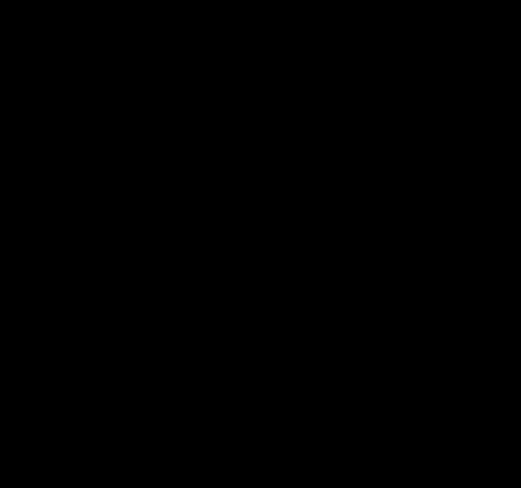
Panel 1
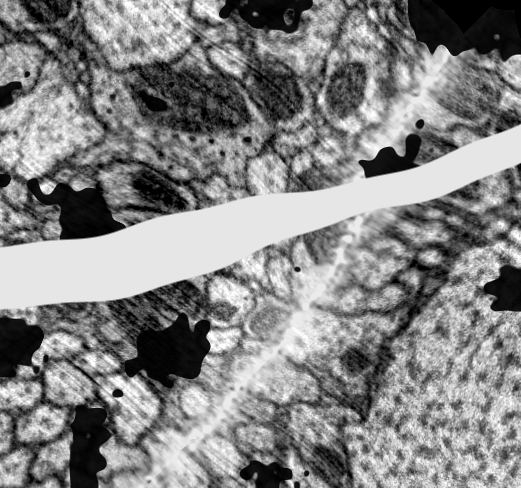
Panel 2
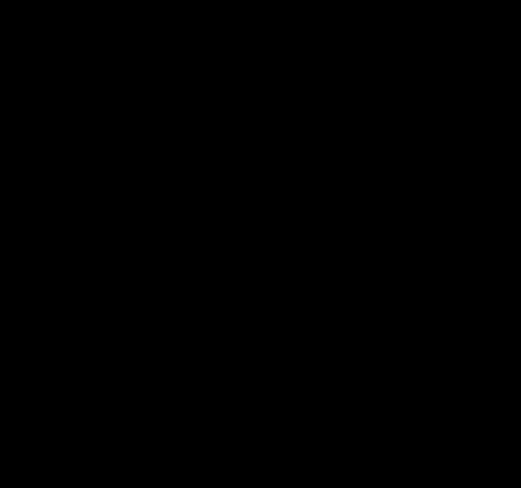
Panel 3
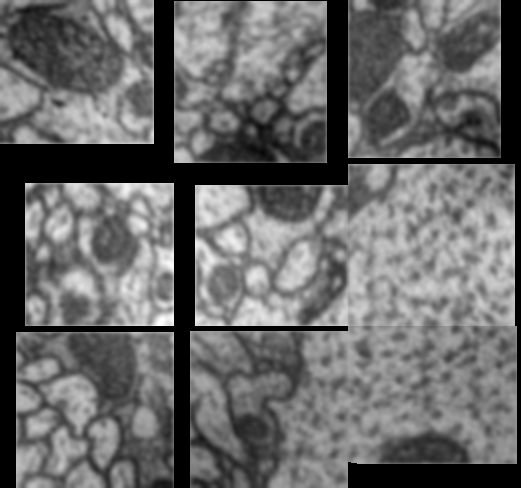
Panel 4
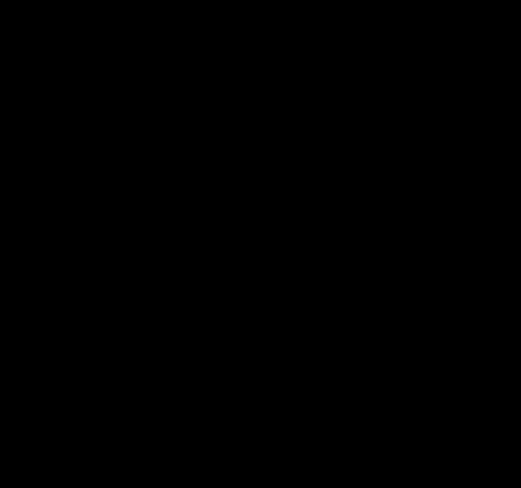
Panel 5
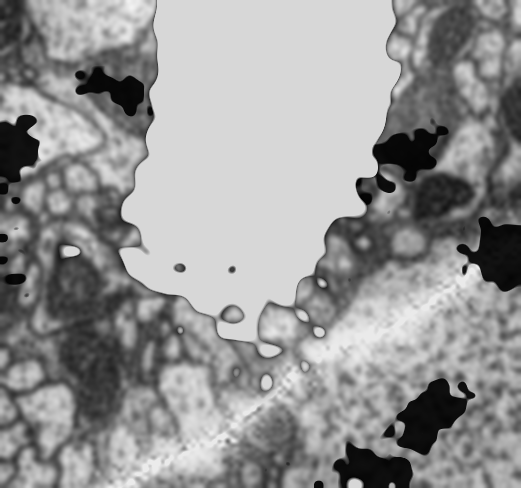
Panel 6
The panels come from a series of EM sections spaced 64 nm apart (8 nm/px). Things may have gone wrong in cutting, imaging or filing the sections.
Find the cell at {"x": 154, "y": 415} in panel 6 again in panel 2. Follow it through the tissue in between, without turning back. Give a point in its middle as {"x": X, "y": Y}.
{"x": 263, "y": 439}

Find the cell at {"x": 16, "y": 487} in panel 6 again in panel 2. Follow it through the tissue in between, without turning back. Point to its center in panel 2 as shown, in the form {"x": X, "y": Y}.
{"x": 108, "y": 453}

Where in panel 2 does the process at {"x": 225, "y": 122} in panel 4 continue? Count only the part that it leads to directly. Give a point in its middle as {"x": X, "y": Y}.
{"x": 327, "y": 151}

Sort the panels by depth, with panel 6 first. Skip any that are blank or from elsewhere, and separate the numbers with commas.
6, 4, 2

